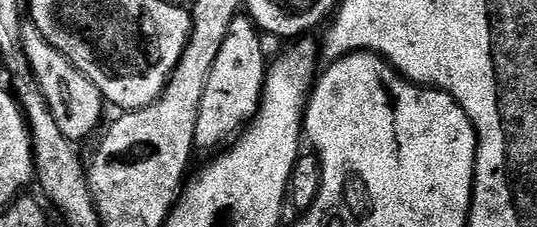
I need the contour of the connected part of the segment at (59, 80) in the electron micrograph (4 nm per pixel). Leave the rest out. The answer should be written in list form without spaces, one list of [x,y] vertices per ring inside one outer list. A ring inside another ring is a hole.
[[[25,25],[22,40],[26,60],[46,96],[46,104],[50,104],[50,112],[54,112],[54,120],[58,120],[58,128],[62,128],[62,136],[66,136],[74,144],[80,144],[83,138],[90,137],[96,129],[99,131],[106,109],[100,89],[82,72],[78,72],[78,68],[74,68],[74,64],[70,64],[70,60],[66,60],[66,56],[58,52],[58,48],[46,41],[36,26]]]

